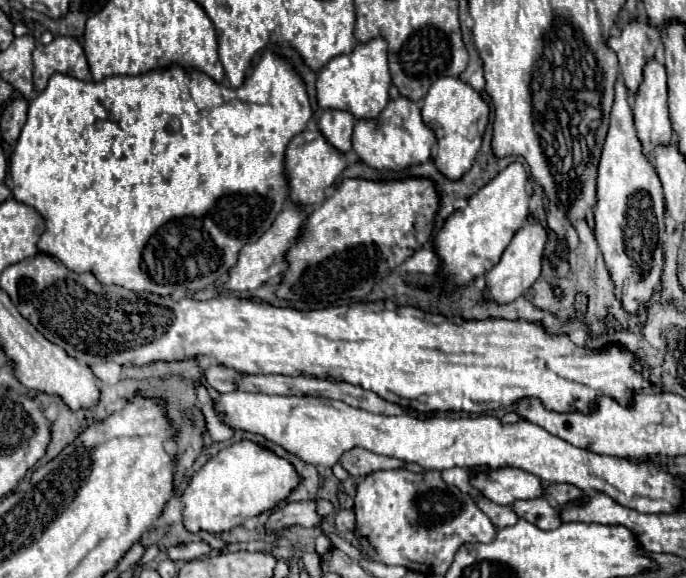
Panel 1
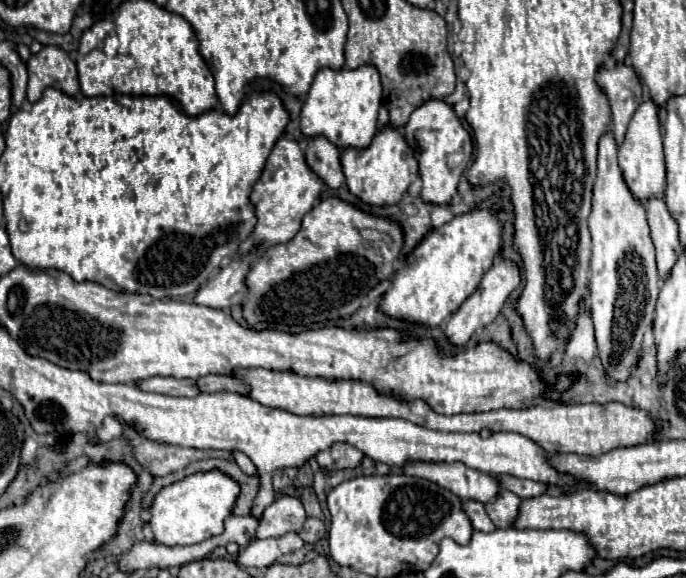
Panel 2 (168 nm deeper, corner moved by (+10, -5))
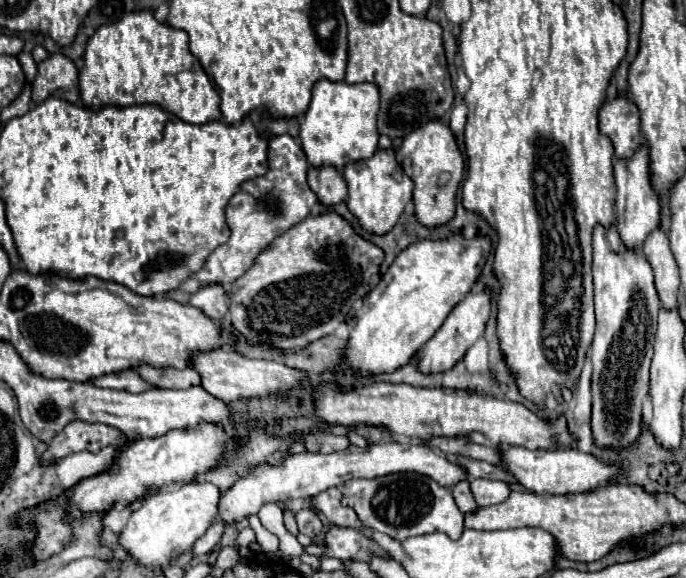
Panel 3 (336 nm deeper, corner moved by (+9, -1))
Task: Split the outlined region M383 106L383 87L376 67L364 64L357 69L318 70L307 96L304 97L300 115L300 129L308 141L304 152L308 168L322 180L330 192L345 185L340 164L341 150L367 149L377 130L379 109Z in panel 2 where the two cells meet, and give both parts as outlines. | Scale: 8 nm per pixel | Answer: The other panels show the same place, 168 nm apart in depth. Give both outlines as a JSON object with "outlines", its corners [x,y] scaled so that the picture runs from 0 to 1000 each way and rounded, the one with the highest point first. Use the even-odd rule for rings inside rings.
{"outlines":[[[[531,111],[520,119],[464,121],[437,199],[437,223],[446,244],[472,237],[493,258],[535,258],[550,225],[552,189],[558,183],[558,151],[548,116]]],[[[472,237],[449,244],[443,263],[449,291],[469,311],[475,329],[481,332],[497,327],[503,320],[503,304],[496,284],[497,260]]]]}

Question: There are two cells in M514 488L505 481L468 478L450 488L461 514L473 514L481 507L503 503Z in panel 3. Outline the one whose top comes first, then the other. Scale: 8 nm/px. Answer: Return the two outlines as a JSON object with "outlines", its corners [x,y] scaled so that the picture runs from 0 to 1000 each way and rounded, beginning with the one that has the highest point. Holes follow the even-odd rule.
{"outlines":[[[[685,825],[682,832],[687,851],[690,851],[690,858],[700,879],[736,869],[749,846],[743,841],[743,836],[736,836],[736,832]]],[[[682,830],[671,832],[665,841],[656,844],[656,849],[672,889],[690,889],[695,881],[700,881],[690,858],[690,851],[687,851]]]]}

